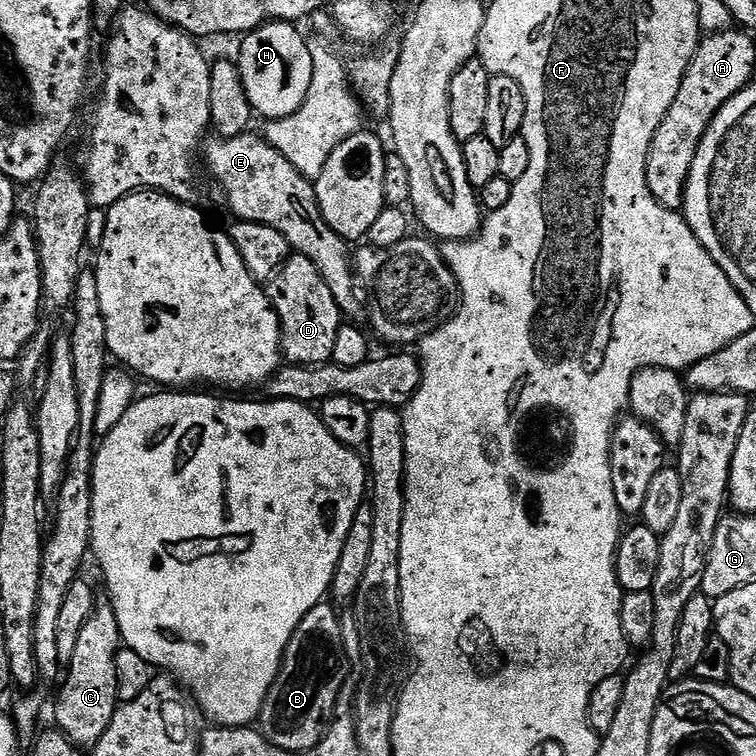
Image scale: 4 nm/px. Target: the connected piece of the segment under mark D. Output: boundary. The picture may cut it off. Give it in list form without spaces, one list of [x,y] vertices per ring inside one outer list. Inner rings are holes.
[[[289,255],[279,272],[267,281],[266,291],[280,323],[280,351],[289,364],[327,364],[334,354],[334,338],[342,323],[342,313],[330,286],[318,274],[310,258]]]

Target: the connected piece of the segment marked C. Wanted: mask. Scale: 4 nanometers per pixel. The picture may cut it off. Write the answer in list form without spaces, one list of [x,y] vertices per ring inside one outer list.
[[[97,603],[96,608],[86,618],[86,622],[79,625],[76,636],[76,645],[72,648],[72,669],[68,672],[68,677],[64,680],[64,685],[60,688],[60,697],[56,700],[56,724],[55,727],[68,737],[70,742],[74,742],[85,750],[95,749],[96,743],[106,734],[106,726],[114,718],[116,709],[121,703],[118,694],[118,670],[116,669],[116,659],[122,647],[120,639],[120,627],[118,618],[114,614],[111,603]]]

